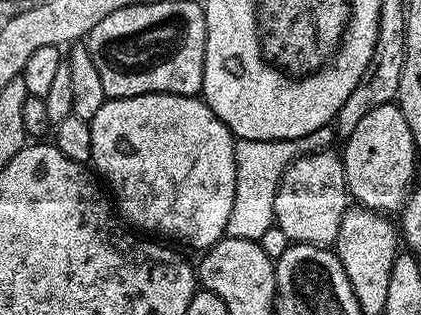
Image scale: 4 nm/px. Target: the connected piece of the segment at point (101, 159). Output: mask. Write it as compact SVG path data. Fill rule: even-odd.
M193 95L107 98L89 122L92 131L90 166L113 196L118 214L132 228L151 237L196 247L199 253L206 252L227 235L229 213L233 213L233 197L237 189L237 140L206 101Z

